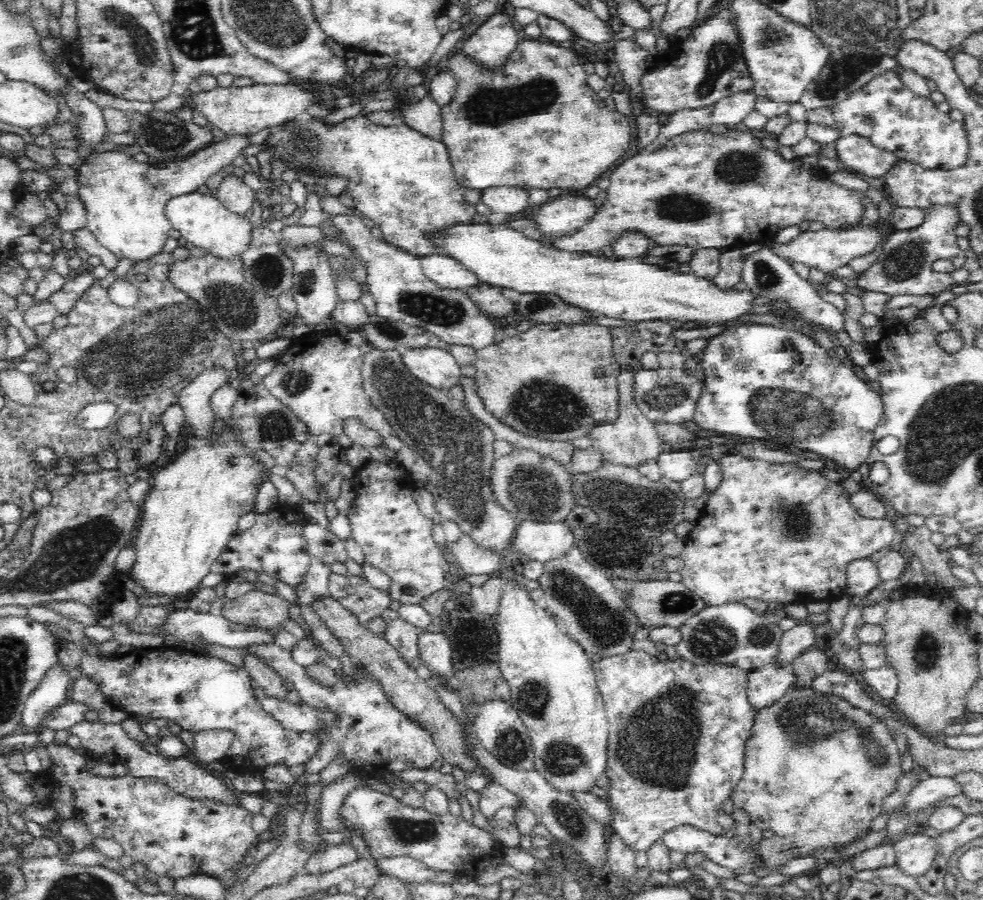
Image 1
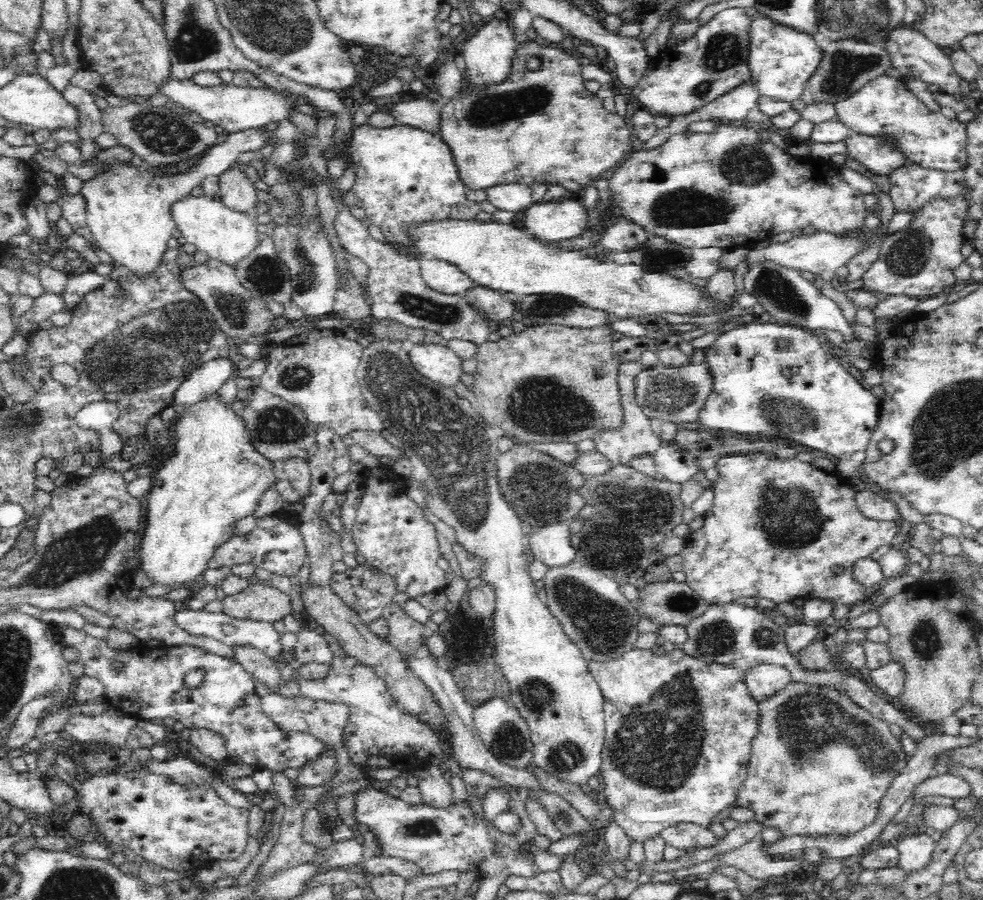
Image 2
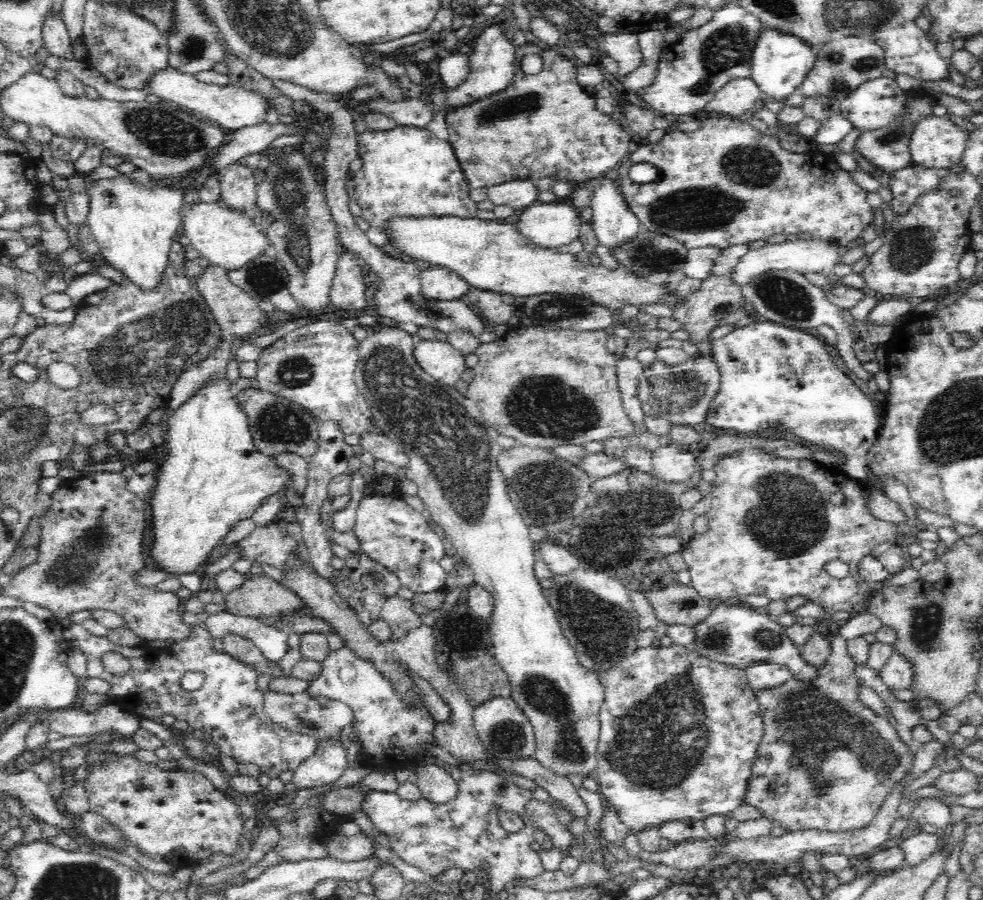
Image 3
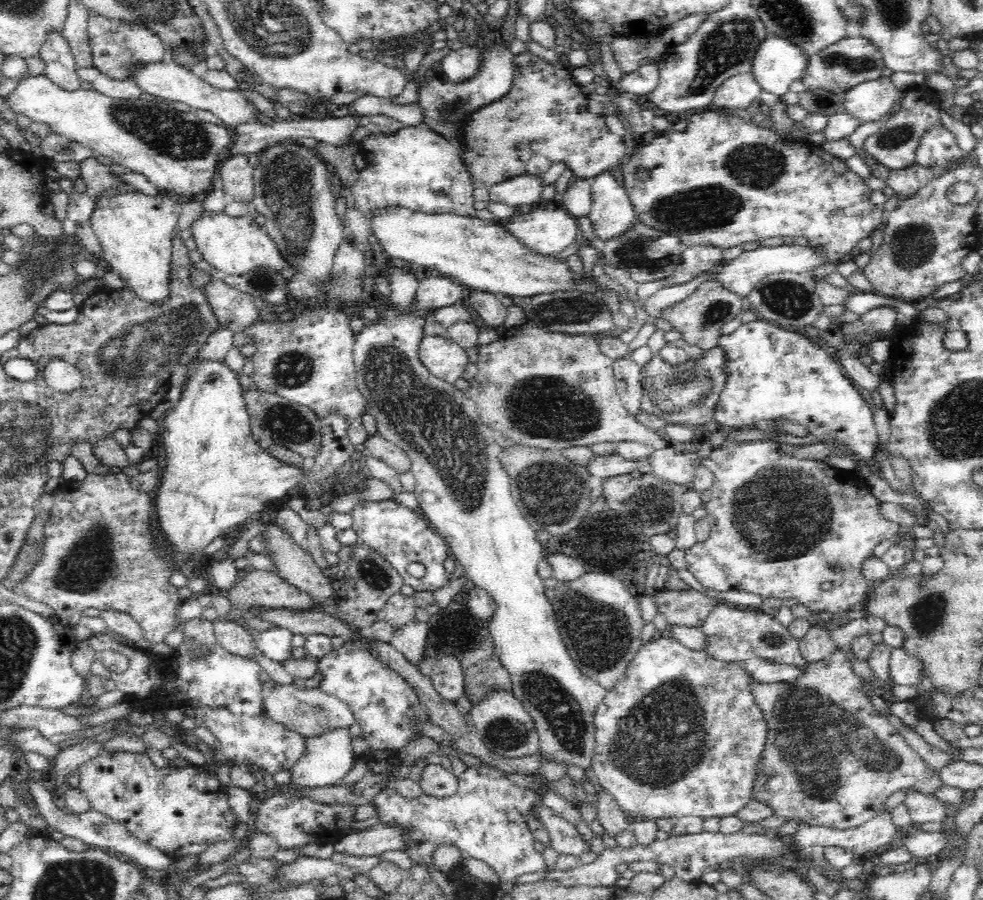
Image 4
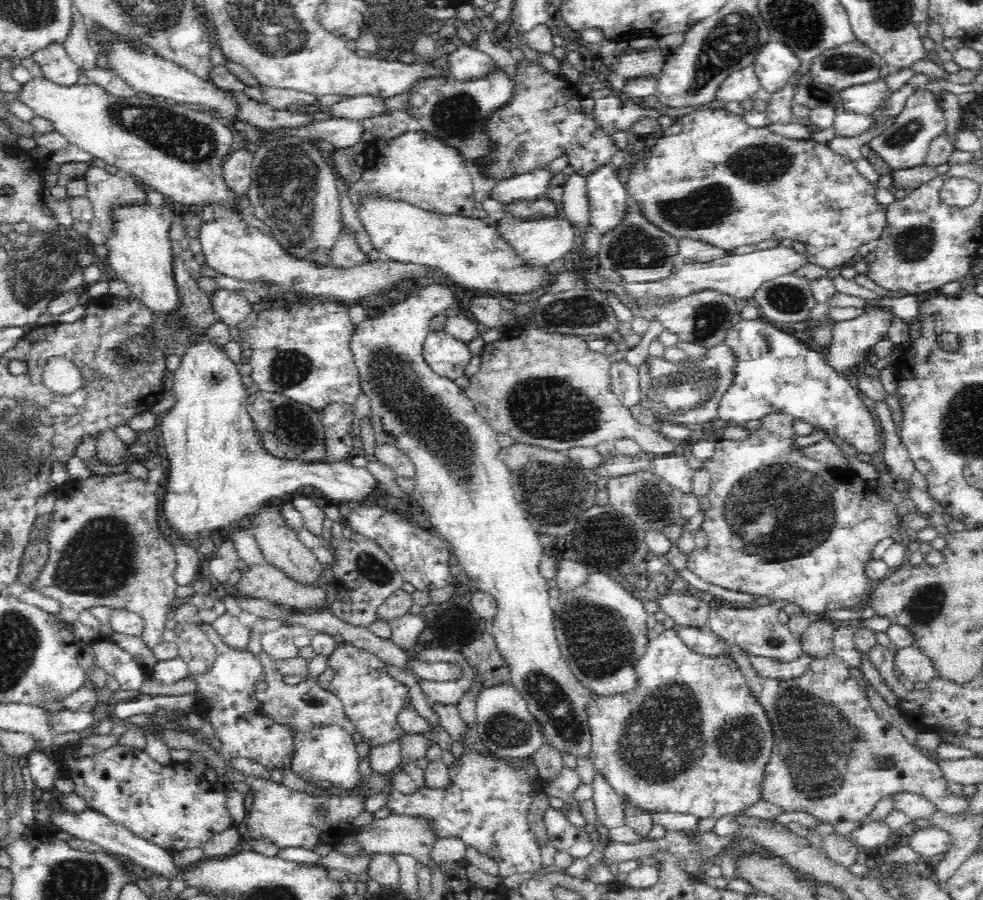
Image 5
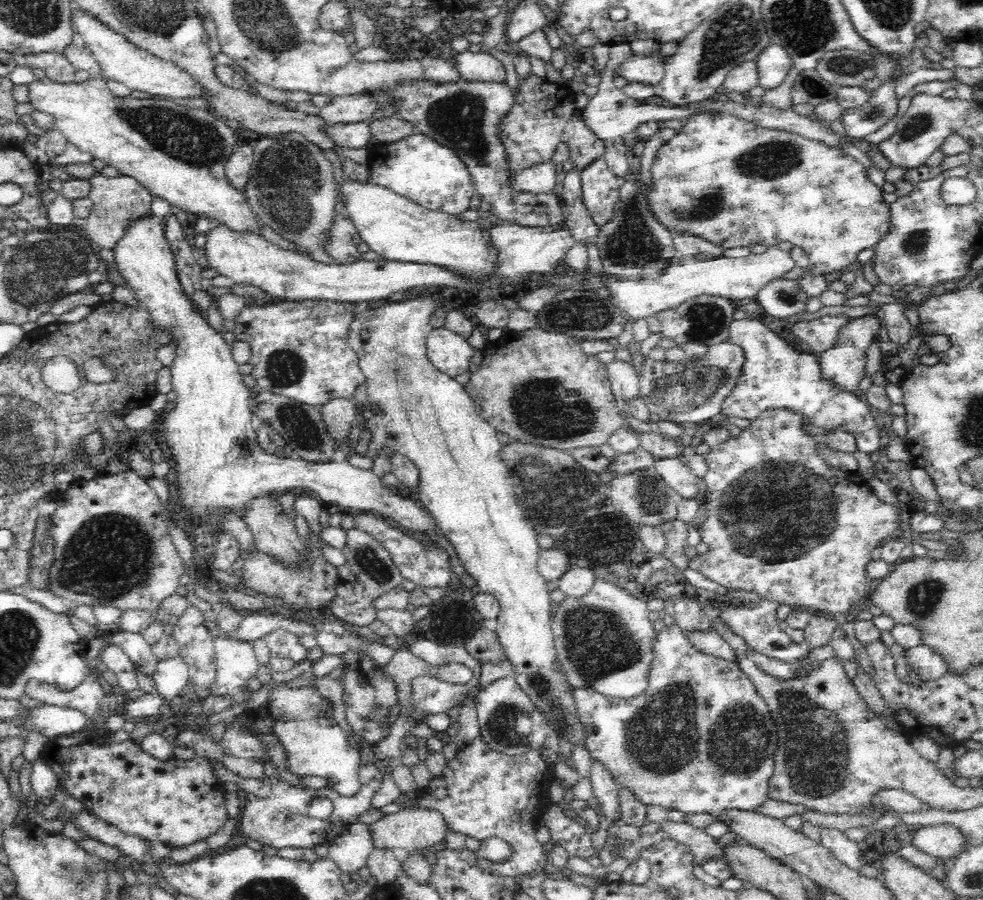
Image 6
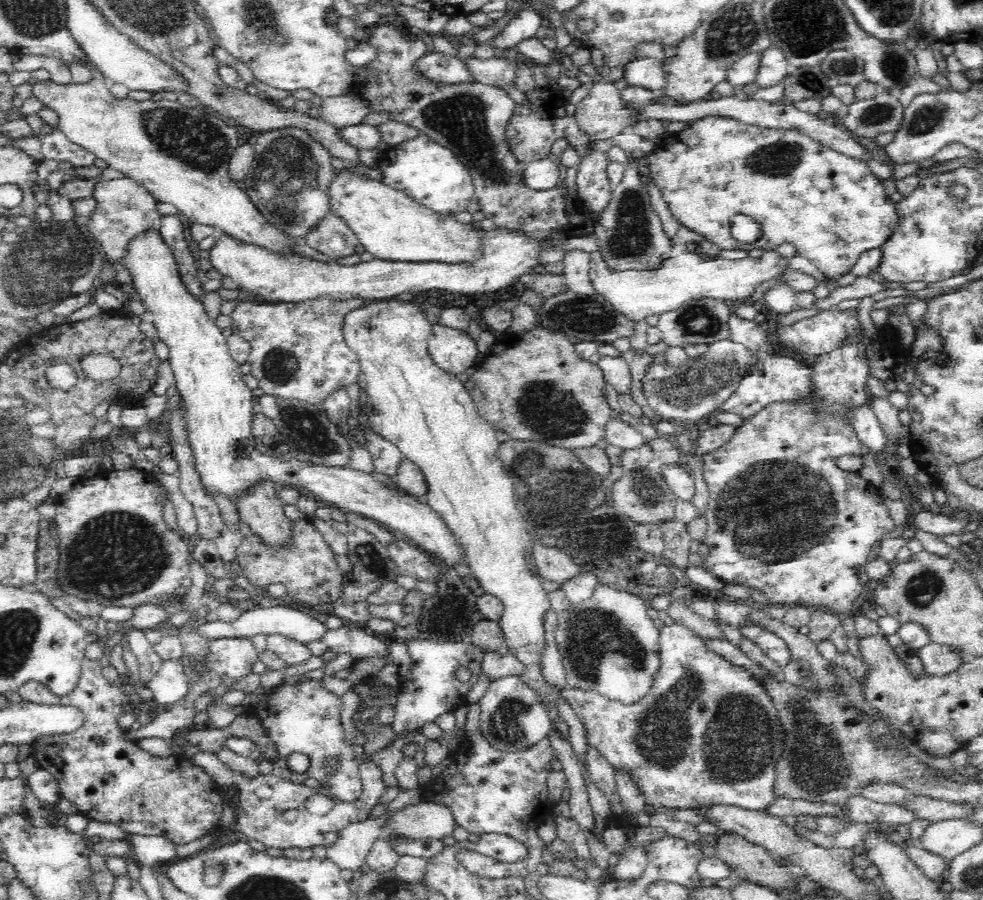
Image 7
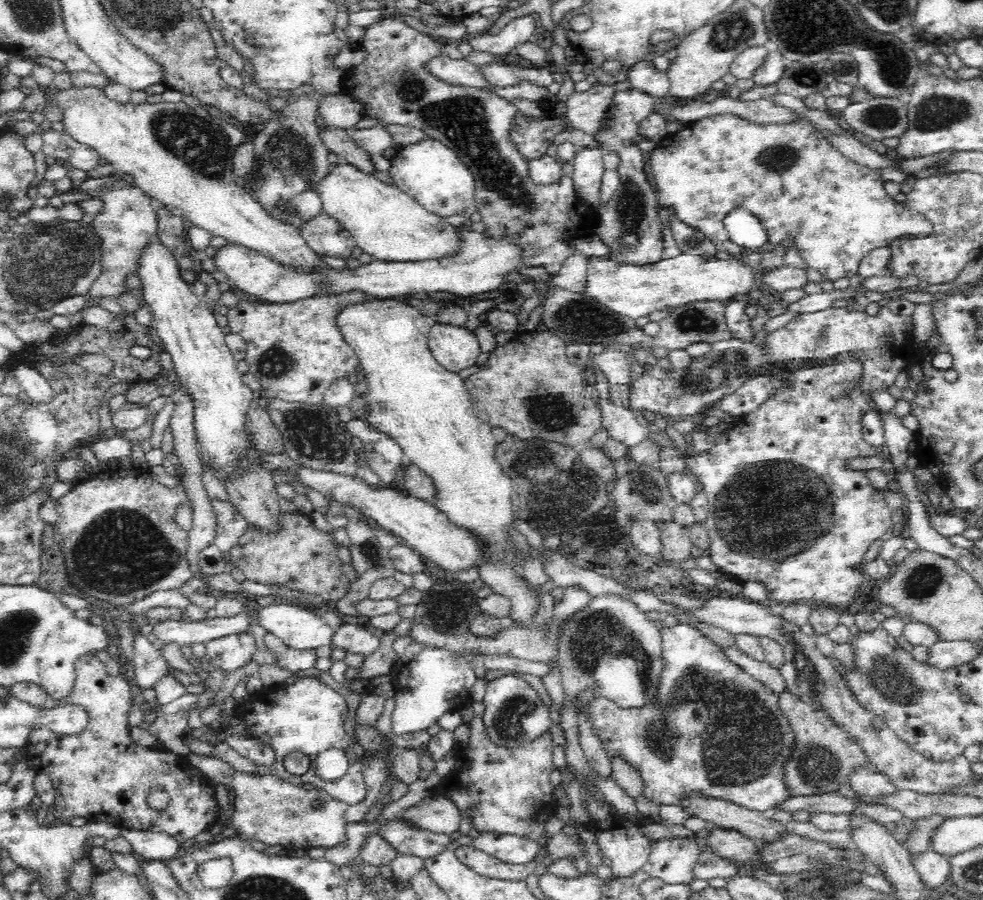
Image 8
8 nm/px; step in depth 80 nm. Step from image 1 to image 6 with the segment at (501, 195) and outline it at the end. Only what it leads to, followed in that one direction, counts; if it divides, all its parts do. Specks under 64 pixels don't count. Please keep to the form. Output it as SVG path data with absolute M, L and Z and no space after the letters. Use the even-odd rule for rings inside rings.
M552 161L534 164L514 173L513 185L524 192L538 194L554 190L557 164Z

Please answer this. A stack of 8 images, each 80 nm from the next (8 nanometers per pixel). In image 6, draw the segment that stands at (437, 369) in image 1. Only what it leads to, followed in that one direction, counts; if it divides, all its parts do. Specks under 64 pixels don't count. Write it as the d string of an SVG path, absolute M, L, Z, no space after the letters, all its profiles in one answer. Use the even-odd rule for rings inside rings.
M446 327L430 331L426 348L434 367L453 378L469 371L475 354L466 337Z

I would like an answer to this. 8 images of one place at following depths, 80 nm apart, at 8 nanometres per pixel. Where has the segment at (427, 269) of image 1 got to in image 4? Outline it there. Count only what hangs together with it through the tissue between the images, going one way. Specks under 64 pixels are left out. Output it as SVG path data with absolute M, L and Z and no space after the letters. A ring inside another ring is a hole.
M431 271L421 272L419 285L414 293L413 301L410 306L406 307L406 309L396 310L396 316L394 316L394 318L378 318L374 322L365 322L364 328L360 330L360 334L355 334L353 358L355 367L357 368L357 388L366 398L366 404L368 406L366 413L374 416L376 430L378 430L377 434L380 435L381 438L386 439L386 441L400 447L410 457L412 465L411 472L415 478L415 490L413 494L418 500L420 510L431 522L431 526L435 528L434 531L445 538L449 547L452 549L452 557L454 560L457 560L460 566L464 566L464 574L468 580L472 581L476 587L490 593L490 596L495 600L497 607L496 610L494 610L492 618L489 620L490 636L493 638L495 645L495 654L498 655L500 662L510 673L512 693L514 693L514 696L518 698L518 700L522 701L529 715L533 718L534 726L538 731L538 736L541 738L540 751L542 751L548 759L564 761L566 766L574 764L583 769L590 768L595 747L593 712L598 702L604 698L607 692L597 682L590 681L584 677L583 674L580 674L578 667L574 664L572 658L570 658L570 653L568 653L566 645L564 645L562 641L560 631L558 630L554 607L552 606L551 600L548 599L544 593L546 589L544 579L538 574L538 564L544 556L542 550L545 544L538 541L538 538L536 538L536 528L530 524L530 521L524 518L522 508L514 501L510 484L510 475L504 470L499 459L503 448L498 446L497 433L494 432L490 426L482 422L478 415L476 404L470 398L467 398L462 390L458 390L456 386L433 376L419 358L420 345L422 339L425 337L425 324L430 314L436 312L436 310L446 308L446 306L452 306L452 304L461 302L461 298L462 286L459 282L446 276L439 276L437 273L434 275Z

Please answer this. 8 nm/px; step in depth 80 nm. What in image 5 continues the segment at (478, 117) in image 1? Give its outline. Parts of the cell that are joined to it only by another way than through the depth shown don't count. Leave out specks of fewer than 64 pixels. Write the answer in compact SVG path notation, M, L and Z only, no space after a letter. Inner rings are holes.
M526 58L517 62L513 83L510 104L490 116L484 126L496 143L496 152L485 159L489 162L488 173L494 175L494 179L507 179L544 168L563 152L568 154L574 172L586 176L594 168L608 164L612 153L620 149L614 139L595 124L590 114L582 112L580 101L583 96L575 82L561 74L551 74L538 61Z

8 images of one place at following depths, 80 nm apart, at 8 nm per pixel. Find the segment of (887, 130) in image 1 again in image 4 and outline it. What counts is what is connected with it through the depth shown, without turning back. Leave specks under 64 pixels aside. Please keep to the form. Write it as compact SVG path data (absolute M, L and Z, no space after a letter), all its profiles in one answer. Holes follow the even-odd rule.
M880 77L850 87L842 95L842 110L867 122L880 120L888 114L902 92L896 89L890 77ZM938 126L922 138L921 145L918 146L917 164L944 170L964 155L958 148L954 134L946 127Z

